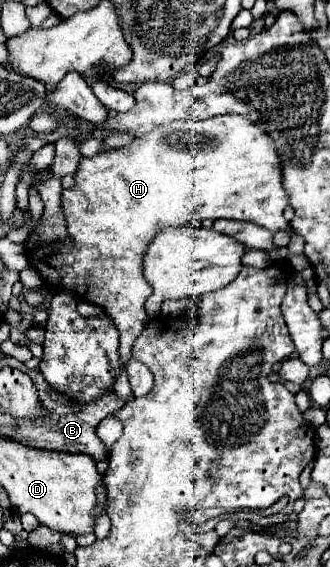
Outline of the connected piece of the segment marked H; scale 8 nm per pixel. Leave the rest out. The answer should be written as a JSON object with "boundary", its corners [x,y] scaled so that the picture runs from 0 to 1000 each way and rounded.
{"boundary":[[[661,203],[661,206],[636,206],[618,213],[521,213],[503,220],[485,220],[473,228],[461,228],[455,235],[412,242],[394,256],[382,259],[358,259],[358,263],[327,263],[327,266],[297,266],[285,277],[248,277],[236,298],[224,302],[224,330],[194,333],[188,337],[188,376],[200,386],[200,400],[206,400],[206,418],[194,425],[152,425],[152,429],[127,429],[103,439],[85,439],[85,460],[91,471],[103,471],[115,478],[115,485],[127,489],[127,506],[152,510],[158,517],[176,513],[212,513],[224,520],[236,520],[236,527],[285,534],[297,541],[309,541],[309,549],[345,566],[345,573],[358,577],[364,587],[364,630],[370,640],[382,644],[388,630],[394,630],[394,616],[406,598],[424,591],[424,584],[442,577],[448,570],[448,556],[436,549],[436,531],[455,524],[461,510],[448,506],[448,499],[436,499],[436,489],[424,485],[424,471],[430,471],[430,450],[448,436],[448,429],[461,425],[461,414],[485,404],[485,400],[552,400],[570,397],[576,390],[618,390],[618,386],[727,386],[727,390],[764,390],[776,397],[794,397],[818,407],[873,407],[879,411],[879,429],[873,429],[873,446],[915,446],[921,443],[921,422],[885,404],[885,397],[855,383],[861,365],[873,362],[873,344],[855,333],[855,316],[848,316],[848,277],[830,263],[824,245],[788,231],[758,210],[733,206],[733,203]]]}

